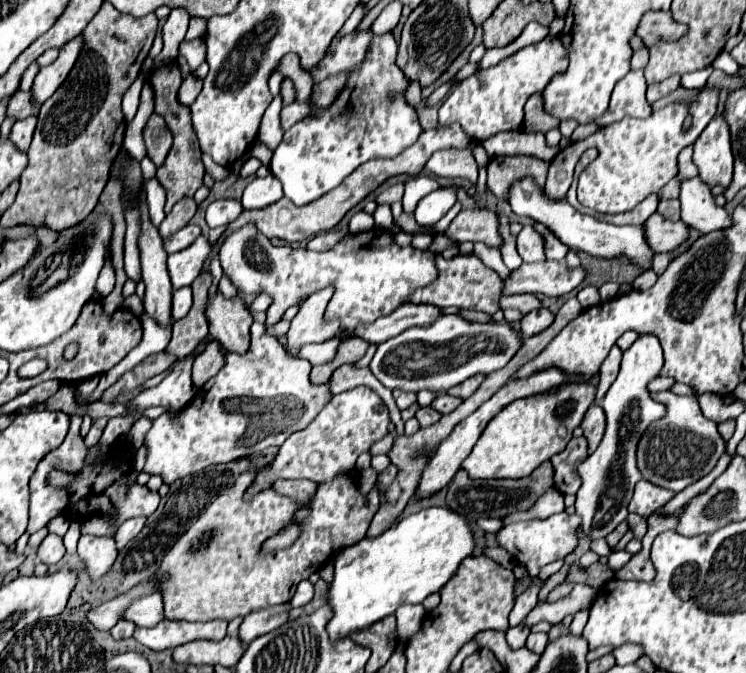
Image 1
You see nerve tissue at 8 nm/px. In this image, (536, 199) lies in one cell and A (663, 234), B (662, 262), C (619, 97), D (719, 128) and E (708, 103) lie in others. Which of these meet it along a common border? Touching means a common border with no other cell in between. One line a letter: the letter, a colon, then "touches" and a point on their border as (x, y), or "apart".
A: touches (647, 239)
B: touches (652, 260)
C: apart
D: apart
E: touches (550, 196)

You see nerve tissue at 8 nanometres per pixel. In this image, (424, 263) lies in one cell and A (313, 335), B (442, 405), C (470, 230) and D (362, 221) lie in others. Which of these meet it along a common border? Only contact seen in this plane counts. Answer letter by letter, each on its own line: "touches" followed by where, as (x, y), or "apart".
A: touches (328, 303)
B: apart
C: apart
D: touches (360, 232)

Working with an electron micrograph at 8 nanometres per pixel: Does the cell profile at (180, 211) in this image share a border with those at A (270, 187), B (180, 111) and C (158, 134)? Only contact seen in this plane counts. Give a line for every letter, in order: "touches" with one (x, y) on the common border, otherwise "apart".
A: apart
B: touches (178, 201)
C: apart

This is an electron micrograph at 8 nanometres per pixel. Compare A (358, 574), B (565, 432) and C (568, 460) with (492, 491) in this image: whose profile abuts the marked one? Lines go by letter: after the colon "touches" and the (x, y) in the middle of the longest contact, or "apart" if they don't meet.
A: touches (458, 513)
B: touches (502, 478)
C: touches (553, 472)

